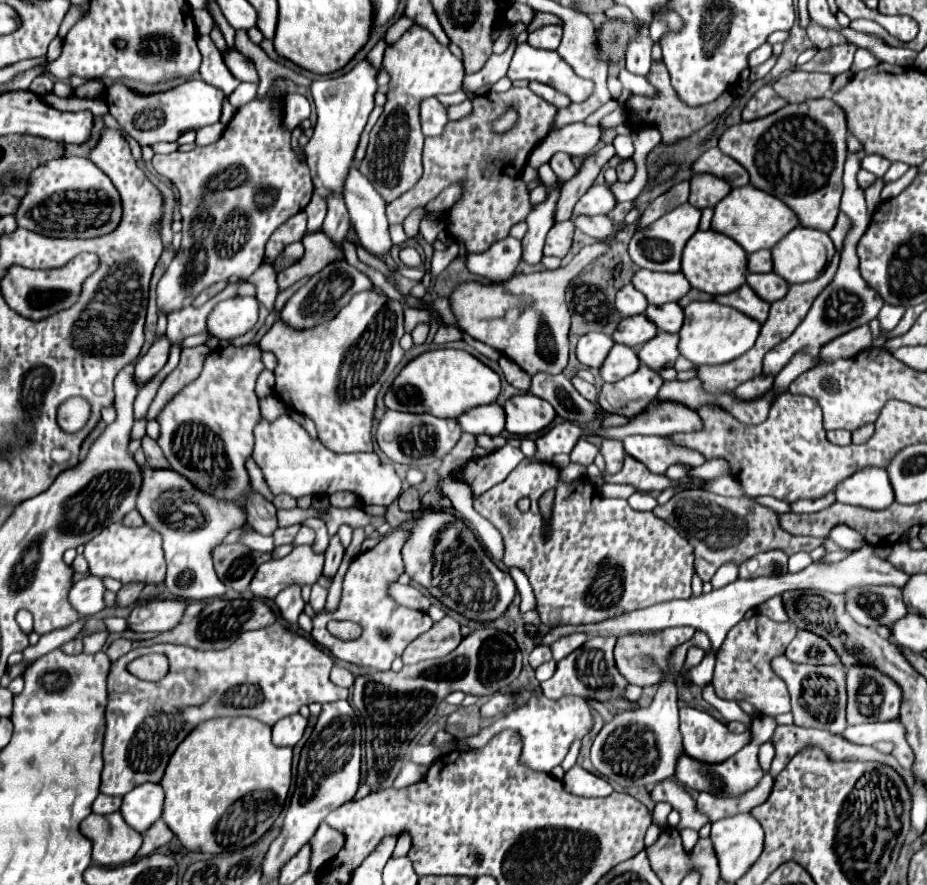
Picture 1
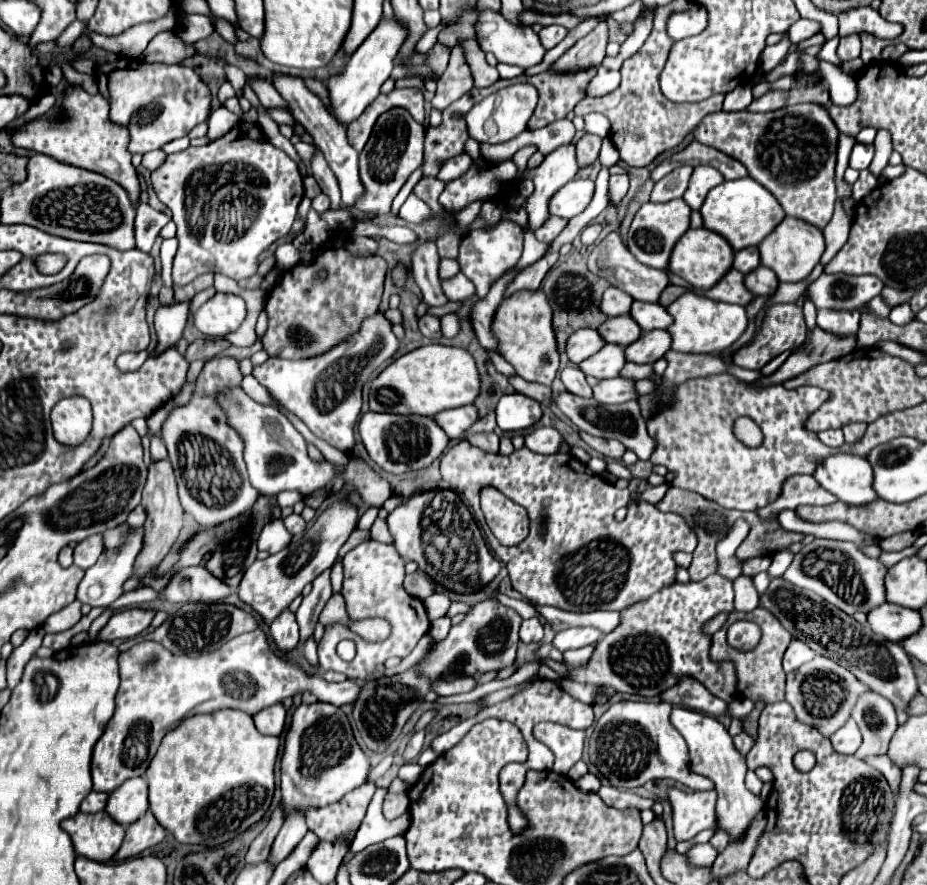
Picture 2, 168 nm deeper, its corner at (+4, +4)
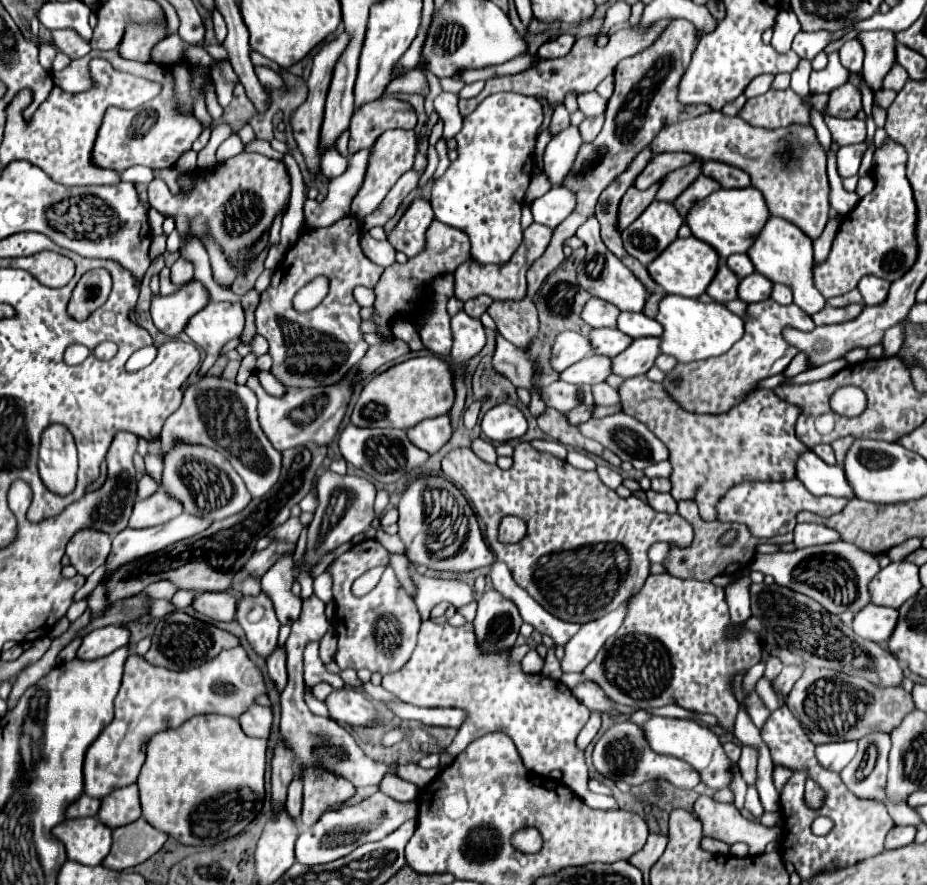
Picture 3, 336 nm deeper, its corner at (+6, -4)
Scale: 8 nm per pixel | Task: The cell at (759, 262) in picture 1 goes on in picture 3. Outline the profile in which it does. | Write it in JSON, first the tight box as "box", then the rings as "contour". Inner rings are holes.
{"box":[726,253,754,279],"contour":[[[742,253],[742,255],[730,255],[728,261],[726,261],[726,265],[728,265],[740,279],[744,279],[744,277],[748,277],[748,275],[754,273],[754,265],[752,265],[752,261],[750,261],[750,257],[748,257],[746,253]]]}

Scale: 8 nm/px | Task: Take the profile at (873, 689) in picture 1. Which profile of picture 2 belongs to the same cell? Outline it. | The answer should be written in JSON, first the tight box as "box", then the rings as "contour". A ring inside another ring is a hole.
{"box":[850,689,898,759],"contour":[[[868,689],[858,697],[850,717],[858,723],[864,737],[862,747],[856,751],[856,757],[862,759],[866,755],[878,755],[888,751],[888,741],[898,729],[896,711],[888,699]]]}

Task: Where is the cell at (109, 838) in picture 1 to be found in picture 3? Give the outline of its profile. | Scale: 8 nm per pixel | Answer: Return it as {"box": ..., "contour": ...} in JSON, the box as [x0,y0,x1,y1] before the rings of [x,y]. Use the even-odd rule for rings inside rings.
{"box":[52,817,112,865],"contour":[[[98,817],[64,819],[52,833],[64,843],[68,859],[80,865],[100,865],[112,845],[112,829]]]}

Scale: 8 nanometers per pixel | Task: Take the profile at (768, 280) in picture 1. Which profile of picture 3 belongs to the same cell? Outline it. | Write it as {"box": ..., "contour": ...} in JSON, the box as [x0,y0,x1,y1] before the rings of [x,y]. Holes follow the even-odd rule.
{"box":[738,273,772,303],"contour":[[[760,273],[744,277],[738,285],[738,299],[744,303],[764,301],[766,297],[770,297],[770,293],[772,293],[772,283]]]}

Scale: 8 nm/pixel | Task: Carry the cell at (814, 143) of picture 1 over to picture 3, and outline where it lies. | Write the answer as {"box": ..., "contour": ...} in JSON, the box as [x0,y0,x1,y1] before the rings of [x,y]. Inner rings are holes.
{"box":[650,111,830,239],"contour":[[[708,111],[700,117],[666,125],[654,137],[650,149],[652,153],[682,151],[704,161],[712,159],[744,169],[752,177],[752,187],[764,195],[770,215],[794,223],[810,239],[818,239],[826,227],[830,213],[826,153],[822,151],[816,131],[810,125],[806,125],[806,129],[790,125],[790,129],[770,131],[752,127],[740,117],[728,117],[722,111]]]}

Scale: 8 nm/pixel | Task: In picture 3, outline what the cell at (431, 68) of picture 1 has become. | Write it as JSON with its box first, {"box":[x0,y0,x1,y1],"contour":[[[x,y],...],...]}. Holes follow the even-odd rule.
{"box":[352,129,416,219],"contour":[[[394,129],[394,131],[386,131],[382,133],[382,137],[378,137],[378,141],[372,147],[372,157],[370,157],[370,167],[364,179],[364,185],[360,187],[360,191],[356,193],[354,201],[352,201],[352,215],[362,219],[366,215],[370,215],[386,197],[386,193],[392,189],[392,185],[406,173],[412,169],[414,165],[414,155],[416,155],[416,135],[414,131],[402,131],[402,129]]]}

